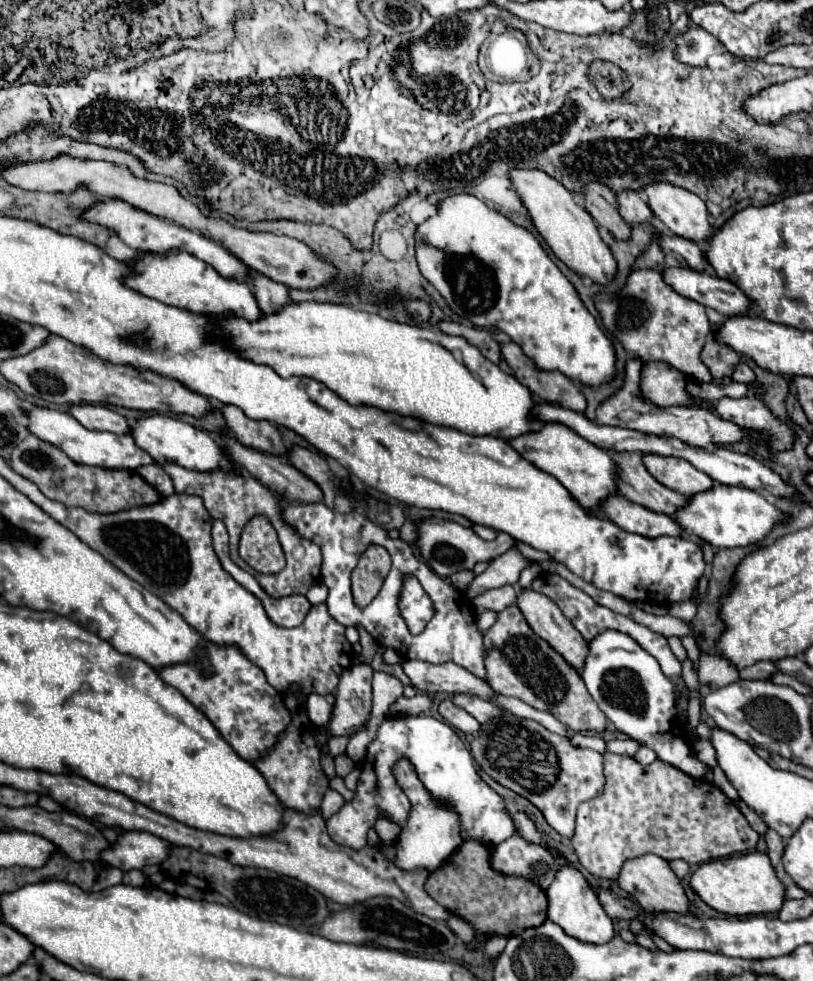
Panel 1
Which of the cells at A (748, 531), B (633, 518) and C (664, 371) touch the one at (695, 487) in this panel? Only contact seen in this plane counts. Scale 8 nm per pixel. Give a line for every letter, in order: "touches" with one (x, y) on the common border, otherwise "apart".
A: touches (700, 492)
B: apart
C: apart

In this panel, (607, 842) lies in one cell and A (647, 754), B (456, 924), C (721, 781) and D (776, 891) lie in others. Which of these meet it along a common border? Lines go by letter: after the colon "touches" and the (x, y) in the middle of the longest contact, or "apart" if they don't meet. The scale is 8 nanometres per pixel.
A: touches (643, 764)
B: apart
C: touches (723, 792)
D: touches (727, 856)

